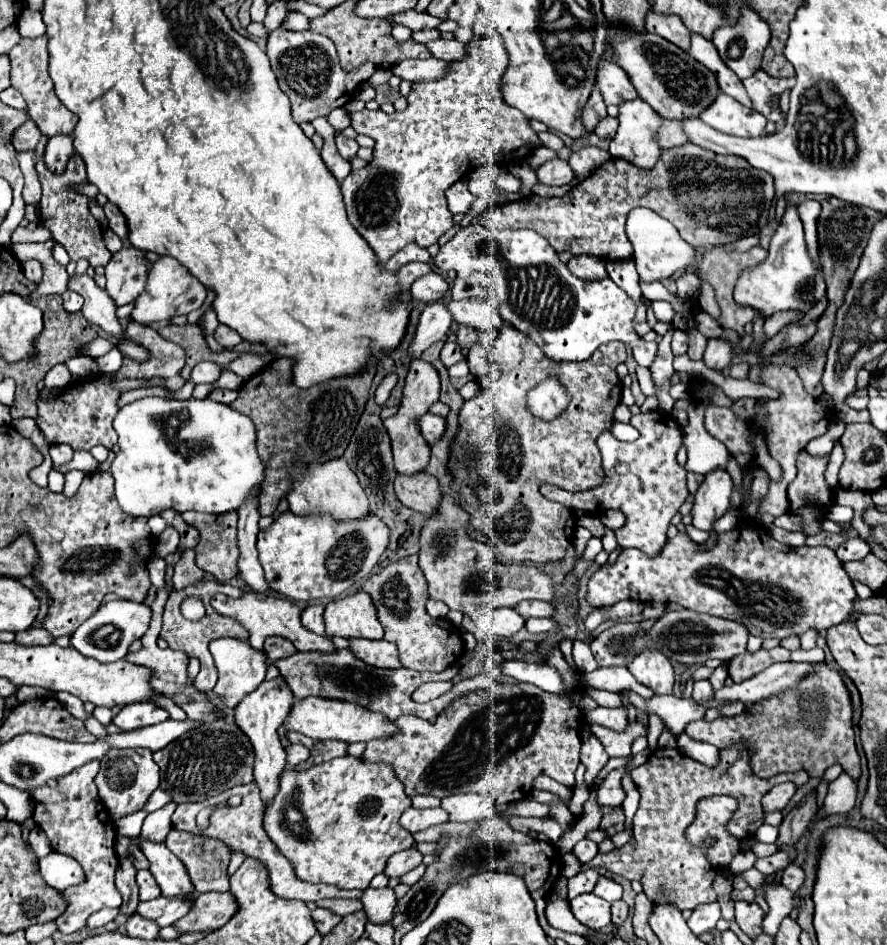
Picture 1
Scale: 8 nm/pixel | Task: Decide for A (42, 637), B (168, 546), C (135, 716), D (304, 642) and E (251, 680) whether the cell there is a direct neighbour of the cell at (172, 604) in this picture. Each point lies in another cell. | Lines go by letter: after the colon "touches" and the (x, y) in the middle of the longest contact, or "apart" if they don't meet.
A: apart
B: apart
C: apart
D: touches (229, 616)
E: touches (213, 657)

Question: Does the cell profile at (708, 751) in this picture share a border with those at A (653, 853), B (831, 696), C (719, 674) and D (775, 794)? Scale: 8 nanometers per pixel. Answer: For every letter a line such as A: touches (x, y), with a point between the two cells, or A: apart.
A: touches (698, 760)
B: touches (700, 741)
C: apart
D: apart

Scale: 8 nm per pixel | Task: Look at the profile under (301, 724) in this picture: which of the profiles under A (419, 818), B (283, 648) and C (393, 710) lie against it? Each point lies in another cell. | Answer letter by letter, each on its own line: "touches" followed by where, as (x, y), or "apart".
A: apart
B: apart
C: touches (348, 702)

